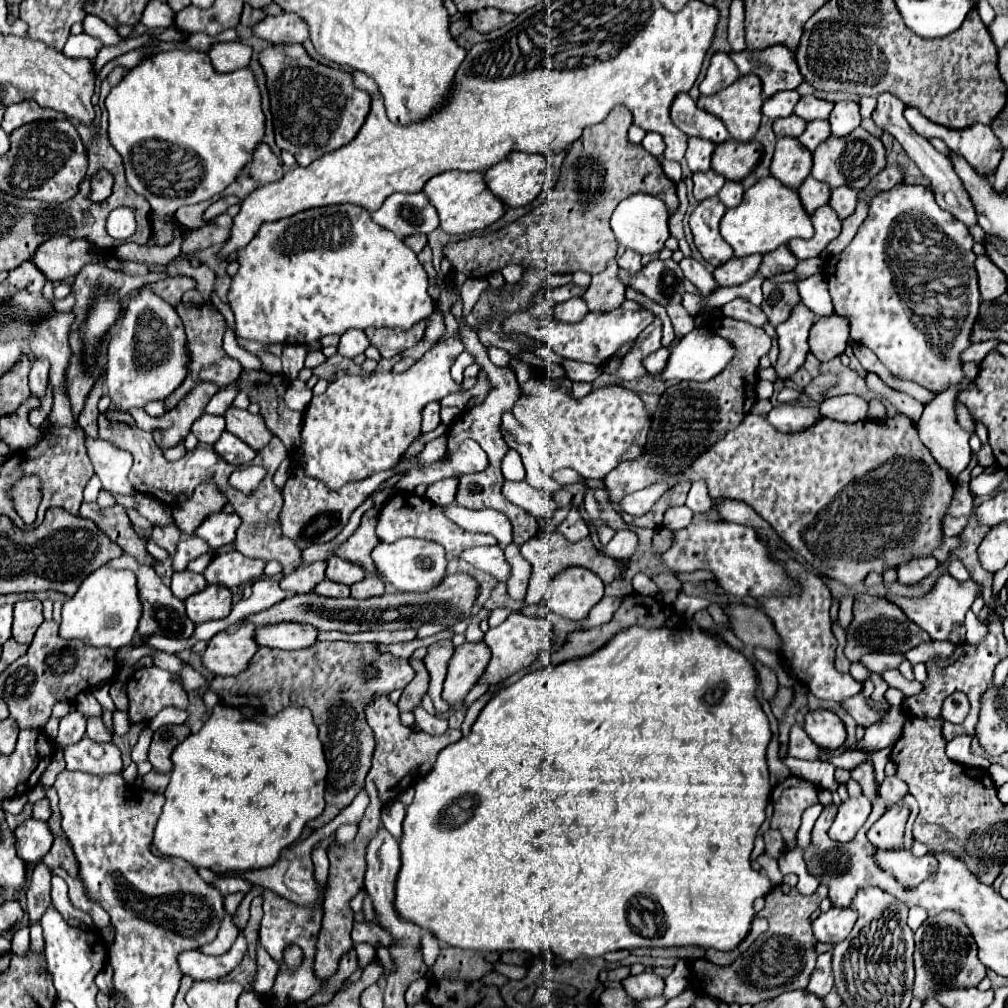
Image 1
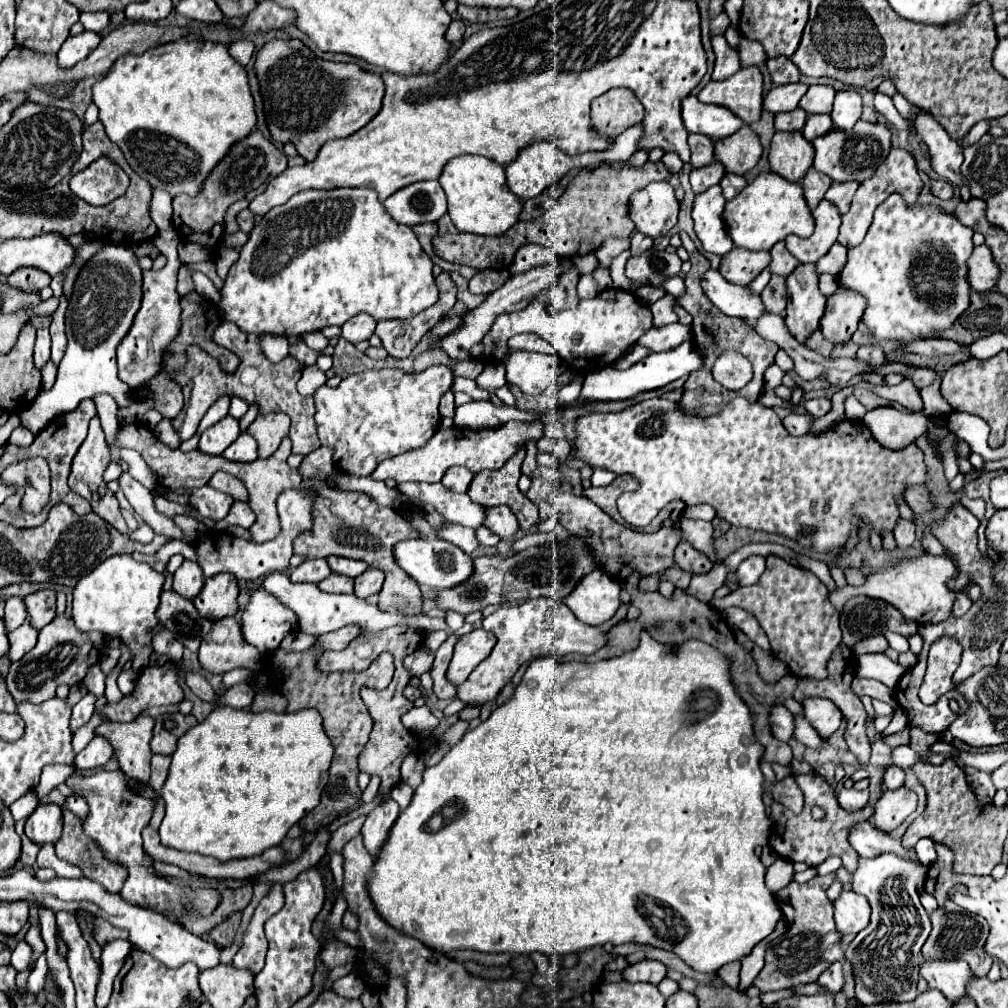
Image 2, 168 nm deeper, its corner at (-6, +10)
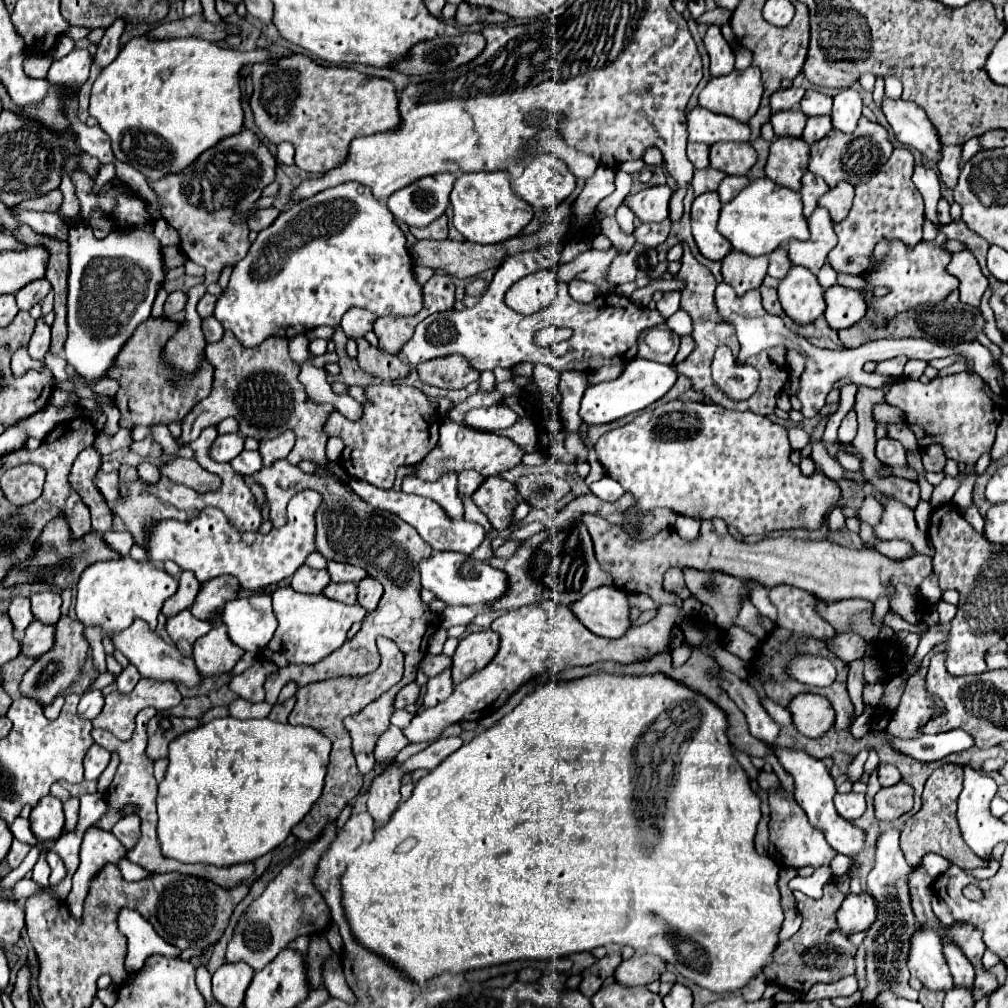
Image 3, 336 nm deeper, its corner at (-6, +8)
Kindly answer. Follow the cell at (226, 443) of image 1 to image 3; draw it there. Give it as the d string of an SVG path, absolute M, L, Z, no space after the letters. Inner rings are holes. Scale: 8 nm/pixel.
M242 451L230 465L240 475L254 475L256 471L262 469L262 459L258 451Z

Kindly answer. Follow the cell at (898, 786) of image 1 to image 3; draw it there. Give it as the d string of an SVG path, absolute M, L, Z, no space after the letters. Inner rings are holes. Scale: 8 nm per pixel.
M880 763L878 765L878 781L882 787L890 787L890 785L896 785L900 781L900 771L894 767L894 765L884 765Z

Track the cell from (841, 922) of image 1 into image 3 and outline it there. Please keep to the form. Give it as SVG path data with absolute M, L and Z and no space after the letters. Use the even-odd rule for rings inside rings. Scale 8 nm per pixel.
M848 893L836 917L844 935L866 931L876 921L876 901L868 893Z

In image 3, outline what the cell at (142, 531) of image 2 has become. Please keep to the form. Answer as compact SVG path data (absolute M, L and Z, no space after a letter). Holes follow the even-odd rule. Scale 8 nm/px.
M106 531L104 535L102 535L102 539L106 541L106 545L110 547L110 549L114 549L120 557L124 557L124 555L128 555L128 551L130 551L130 547L134 545L132 543L132 539L130 539L130 535L124 531L124 533L114 533L114 531Z

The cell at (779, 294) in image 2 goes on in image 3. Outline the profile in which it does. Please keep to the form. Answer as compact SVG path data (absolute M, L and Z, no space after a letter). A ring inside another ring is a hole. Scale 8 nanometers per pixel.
M762 285L758 291L762 295L762 307L764 307L764 311L768 311L770 315L782 315L784 313L782 307L780 307L780 303L778 303L776 289L770 289L770 287Z

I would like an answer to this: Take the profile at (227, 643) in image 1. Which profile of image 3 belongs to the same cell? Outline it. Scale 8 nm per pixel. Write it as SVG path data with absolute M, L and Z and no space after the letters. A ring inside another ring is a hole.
M218 625L218 627L210 629L208 635L196 639L192 659L194 659L200 675L212 677L212 675L230 673L234 669L234 665L242 659L242 655L244 655L244 651L240 651L240 647L236 647L228 639L226 627Z

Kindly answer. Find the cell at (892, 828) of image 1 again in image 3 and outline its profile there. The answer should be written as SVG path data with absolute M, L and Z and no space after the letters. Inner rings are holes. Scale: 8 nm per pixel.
M900 781L892 787L880 789L874 799L876 817L880 821L898 819L900 815L904 815L912 809L912 797L914 797L914 789L904 781Z

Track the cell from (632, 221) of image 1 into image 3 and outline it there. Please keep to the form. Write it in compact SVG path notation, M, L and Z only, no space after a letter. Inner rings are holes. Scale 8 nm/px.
M668 185L648 187L636 195L626 197L626 205L634 211L634 215L644 223L660 223L668 219L668 203L672 197L672 189Z

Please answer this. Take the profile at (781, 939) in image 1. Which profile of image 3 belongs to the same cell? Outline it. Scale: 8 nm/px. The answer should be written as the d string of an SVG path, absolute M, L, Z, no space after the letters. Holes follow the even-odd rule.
M830 881L824 885L824 895L820 899L810 899L800 891L794 891L794 897L798 901L798 911L802 911L804 923L798 933L778 945L774 953L774 963L764 969L766 979L796 993L808 993L808 989L816 983L834 983L842 977L854 975L856 945L852 945L850 939L842 935L836 923L836 911L840 909L846 895L834 885L834 881Z

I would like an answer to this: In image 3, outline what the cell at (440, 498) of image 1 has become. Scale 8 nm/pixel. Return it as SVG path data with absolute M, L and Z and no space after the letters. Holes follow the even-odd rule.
M460 471L458 473L458 491L464 495L472 495L482 483L484 483L484 477L476 475L476 471Z

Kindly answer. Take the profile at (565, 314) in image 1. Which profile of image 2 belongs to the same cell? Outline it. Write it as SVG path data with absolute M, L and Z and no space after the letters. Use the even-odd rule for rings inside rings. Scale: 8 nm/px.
M580 275L580 281L578 281L578 297L580 297L580 299L596 297L598 291L600 291L600 289L598 289L596 281L592 279L592 275Z

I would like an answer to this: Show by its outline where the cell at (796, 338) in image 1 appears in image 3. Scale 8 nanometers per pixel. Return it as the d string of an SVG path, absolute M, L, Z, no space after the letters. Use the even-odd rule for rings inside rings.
M792 267L780 281L778 299L784 313L796 323L812 323L826 309L824 291L814 273L804 267Z

